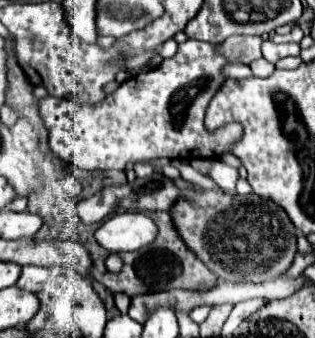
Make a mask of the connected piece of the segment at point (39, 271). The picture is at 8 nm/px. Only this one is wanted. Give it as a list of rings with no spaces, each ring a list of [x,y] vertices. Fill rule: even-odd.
[[[35,265],[21,267],[21,277],[17,281],[19,289],[37,293],[37,289],[41,289],[41,285],[43,285],[43,267],[35,267]]]

